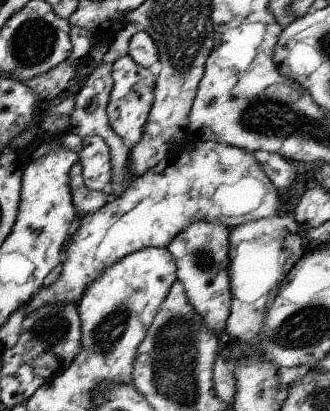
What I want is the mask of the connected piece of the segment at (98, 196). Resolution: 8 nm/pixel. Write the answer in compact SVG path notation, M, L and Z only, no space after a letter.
M79 164L71 170L69 189L77 215L85 215L98 210L109 198L106 189L90 191L84 186Z

